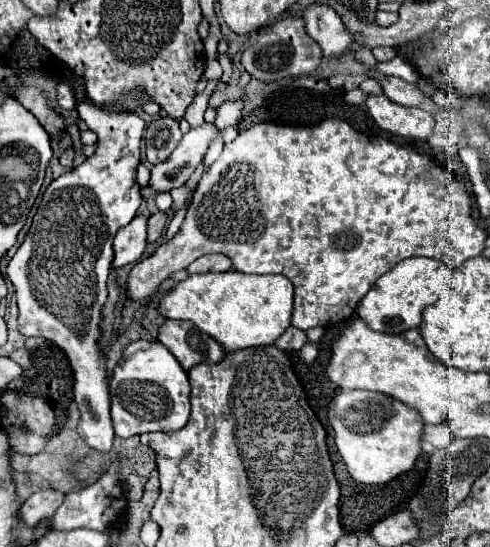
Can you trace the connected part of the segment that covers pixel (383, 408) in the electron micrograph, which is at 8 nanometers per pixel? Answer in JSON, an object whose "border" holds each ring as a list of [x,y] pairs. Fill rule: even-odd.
{"border":[[[341,391],[329,405],[329,423],[347,471],[355,481],[365,485],[389,483],[397,475],[413,469],[423,453],[421,431],[425,423],[421,415],[413,407],[405,407],[405,403],[377,391]]]}

